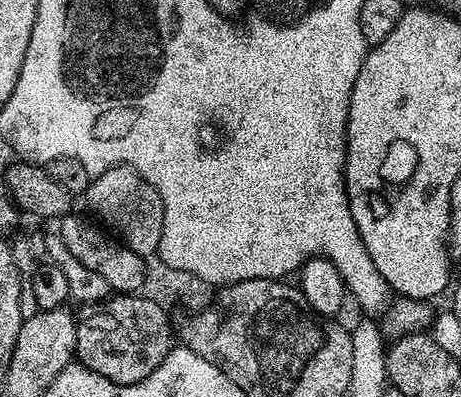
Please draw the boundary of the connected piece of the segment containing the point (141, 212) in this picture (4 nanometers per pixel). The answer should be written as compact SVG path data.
M108 167L90 182L83 199L98 215L96 218L125 246L146 257L157 255L159 241L163 237L163 201L157 190L134 167Z

